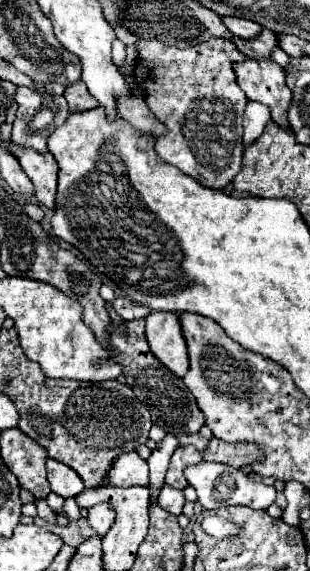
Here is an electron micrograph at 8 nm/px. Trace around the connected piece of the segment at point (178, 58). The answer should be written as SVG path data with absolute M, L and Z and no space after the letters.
M150 38L140 40L136 48L138 60L134 74L138 86L146 92L150 110L168 126L168 134L156 138L156 154L206 188L220 190L228 186L242 168L242 112L248 102L236 84L232 64L244 62L246 54L230 40L218 38L184 50Z

